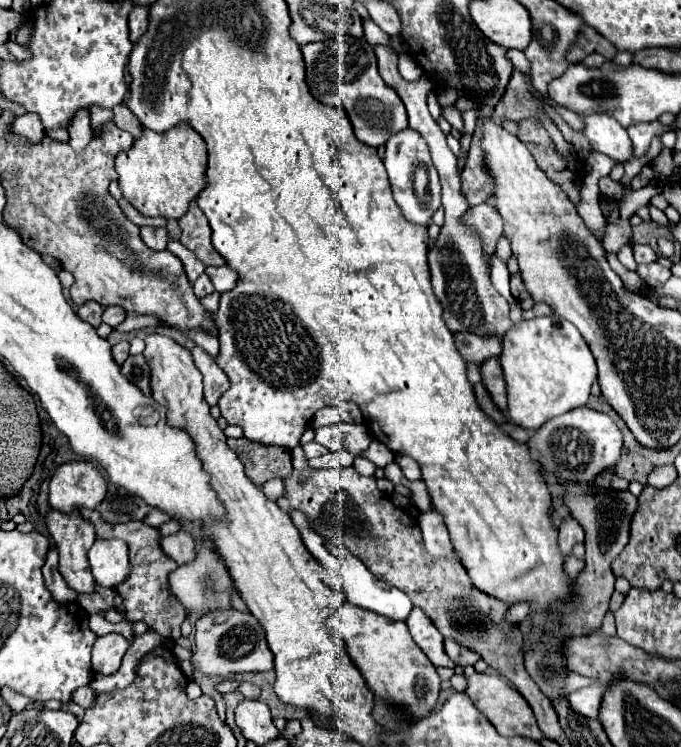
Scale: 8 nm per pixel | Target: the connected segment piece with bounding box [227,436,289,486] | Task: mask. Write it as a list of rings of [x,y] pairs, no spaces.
[[[227,438],[227,444],[239,454],[247,476],[257,484],[289,474],[289,452],[283,446],[265,446],[249,438]]]

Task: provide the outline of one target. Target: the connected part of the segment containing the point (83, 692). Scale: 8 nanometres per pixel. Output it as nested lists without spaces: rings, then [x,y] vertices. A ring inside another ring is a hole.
[[[84,686],[73,693],[72,701],[87,709],[95,703],[96,695],[97,693],[90,686]]]

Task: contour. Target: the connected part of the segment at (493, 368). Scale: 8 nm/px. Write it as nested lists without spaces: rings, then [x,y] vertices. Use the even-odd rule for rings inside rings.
[[[493,356],[481,364],[481,378],[489,394],[493,396],[493,402],[507,412],[507,386],[505,386],[505,376],[501,370],[499,356]]]

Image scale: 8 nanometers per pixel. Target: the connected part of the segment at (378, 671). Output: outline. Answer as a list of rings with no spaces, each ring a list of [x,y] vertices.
[[[343,602],[337,612],[327,618],[327,628],[337,632],[349,650],[351,660],[357,664],[361,674],[367,680],[367,686],[375,694],[375,710],[373,718],[386,728],[395,731],[399,720],[395,720],[389,706],[399,706],[405,710],[405,716],[417,722],[421,716],[427,716],[439,696],[439,676],[435,672],[433,662],[417,648],[413,638],[409,636],[405,622],[393,622],[381,614],[369,612],[365,608],[357,608],[351,602]]]

